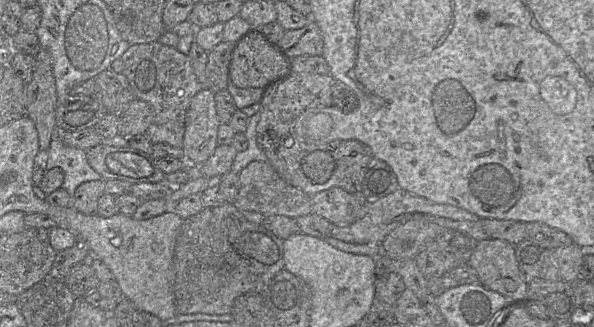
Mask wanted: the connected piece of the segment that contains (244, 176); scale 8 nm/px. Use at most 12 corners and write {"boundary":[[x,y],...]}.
{"boundary":[[269,162],[240,173],[234,205],[292,219],[312,213],[311,197]]}

